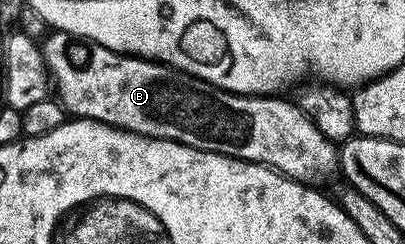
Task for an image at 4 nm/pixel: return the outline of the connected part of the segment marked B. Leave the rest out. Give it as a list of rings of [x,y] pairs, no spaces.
[[[58,30],[52,31],[50,35],[42,41],[43,63],[46,64],[50,79],[53,81],[53,88],[57,93],[57,99],[72,117],[81,120],[96,120],[102,124],[108,124],[113,128],[119,128],[121,131],[132,132],[137,136],[148,136],[154,140],[172,140],[181,142],[185,146],[193,146],[197,150],[206,152],[216,152],[222,156],[232,156],[238,160],[247,160],[250,164],[265,164],[269,168],[282,172],[283,175],[291,177],[292,180],[300,182],[311,182],[314,176],[323,176],[330,168],[334,169],[337,164],[337,148],[321,130],[305,115],[299,108],[298,103],[287,100],[279,100],[278,95],[268,94],[265,96],[238,96],[236,92],[227,92],[223,88],[215,88],[209,82],[205,82],[196,76],[190,76],[179,68],[173,68],[169,64],[161,64],[157,60],[147,60],[144,56],[129,56],[126,52],[114,52],[108,48],[93,46],[89,40],[81,40],[77,36],[70,36],[68,32]]]

